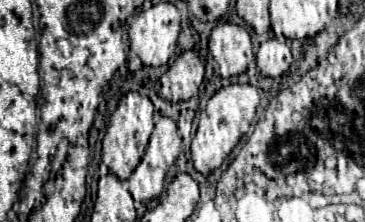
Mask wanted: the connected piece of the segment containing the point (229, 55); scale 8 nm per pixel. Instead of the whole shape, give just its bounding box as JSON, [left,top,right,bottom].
[210,22,254,78]

